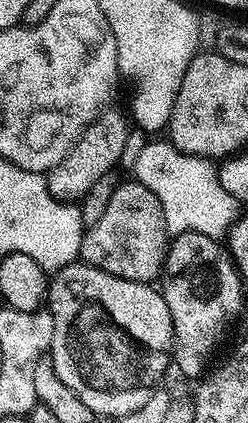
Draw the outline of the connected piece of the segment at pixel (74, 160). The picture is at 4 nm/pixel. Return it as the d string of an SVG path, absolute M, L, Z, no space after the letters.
M104 109L98 118L93 119L70 152L53 169L46 171L47 187L60 201L82 200L101 176L119 166L117 164L127 150L127 137L130 136L132 127L126 113L123 115L121 111L111 109Z

